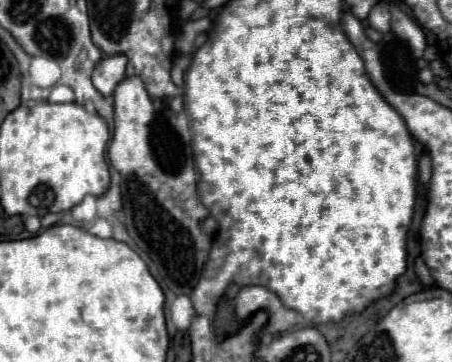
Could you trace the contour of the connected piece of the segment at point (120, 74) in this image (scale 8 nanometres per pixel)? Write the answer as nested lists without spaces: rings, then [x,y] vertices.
[[[124,54],[104,56],[92,72],[92,82],[98,88],[98,92],[102,92],[104,96],[110,96],[114,92],[114,86],[124,78],[124,68],[126,68]]]

